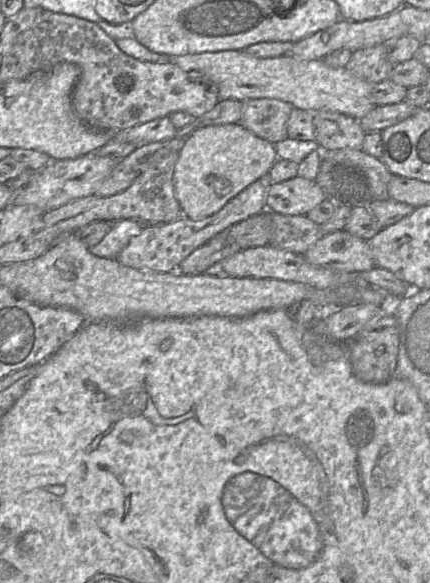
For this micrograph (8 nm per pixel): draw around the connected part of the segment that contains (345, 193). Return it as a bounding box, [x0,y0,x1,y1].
[315,148,392,206]

